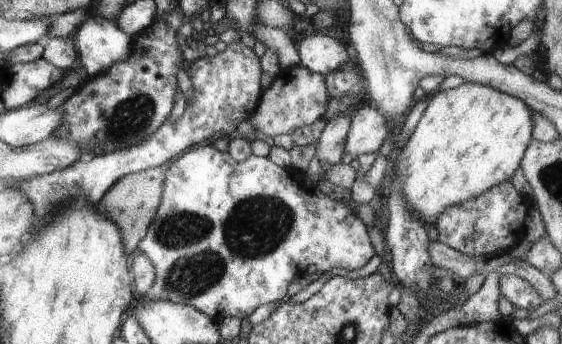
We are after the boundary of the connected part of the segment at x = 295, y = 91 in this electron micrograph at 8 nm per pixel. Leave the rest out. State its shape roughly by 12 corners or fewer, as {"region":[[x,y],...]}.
{"region":[[281,69],[251,125],[292,135],[324,117],[326,78]]}

